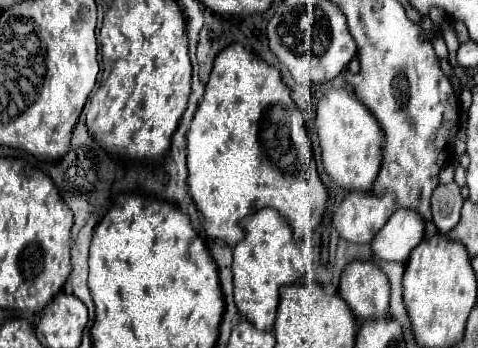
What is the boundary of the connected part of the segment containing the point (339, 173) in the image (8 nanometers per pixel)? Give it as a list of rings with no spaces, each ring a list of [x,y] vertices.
[[[330,88],[316,104],[316,132],[328,176],[346,190],[370,192],[382,166],[384,134],[370,110],[348,88]]]

